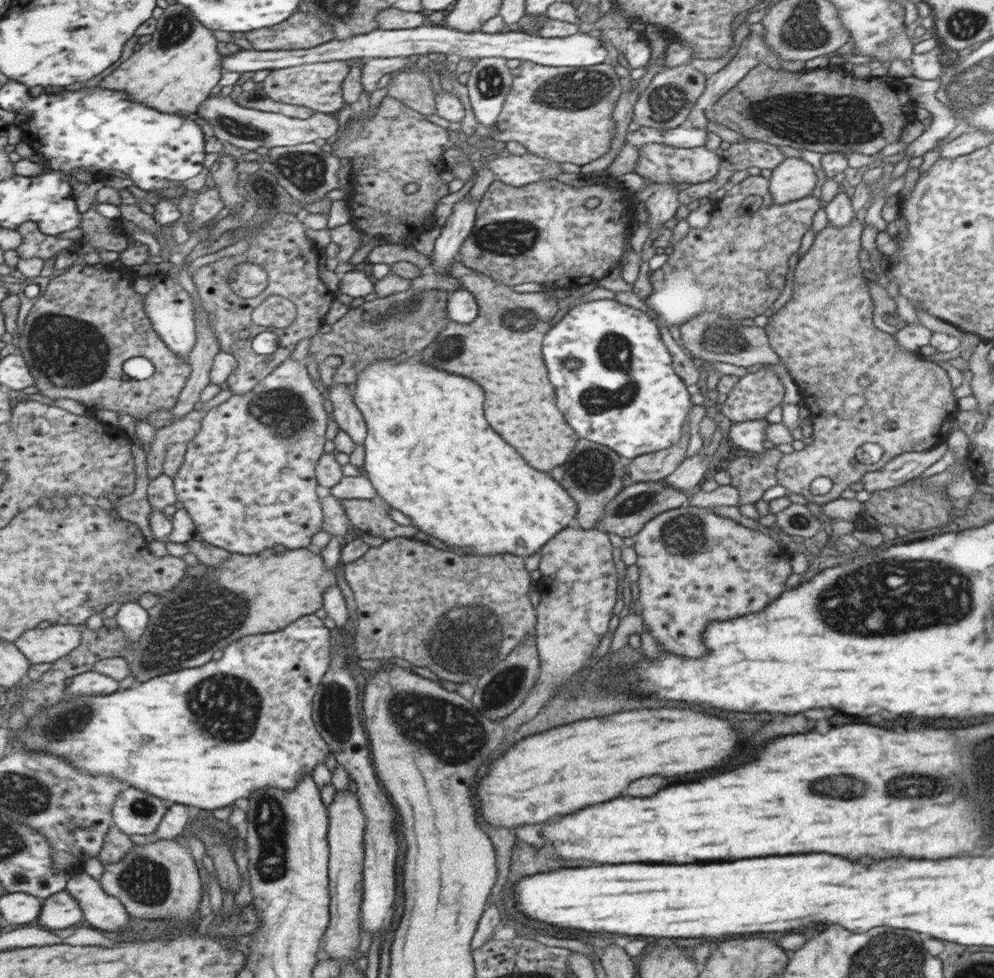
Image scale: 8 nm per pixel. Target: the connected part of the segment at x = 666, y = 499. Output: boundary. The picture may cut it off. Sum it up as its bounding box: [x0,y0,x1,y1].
[595,481,688,538]

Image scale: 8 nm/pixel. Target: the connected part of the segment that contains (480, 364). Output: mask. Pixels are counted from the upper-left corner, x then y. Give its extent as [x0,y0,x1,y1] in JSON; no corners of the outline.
[417,258,580,473]

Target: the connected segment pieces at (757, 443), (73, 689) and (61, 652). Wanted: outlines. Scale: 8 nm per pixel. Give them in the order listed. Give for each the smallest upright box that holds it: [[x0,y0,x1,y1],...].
[[729,419,770,453],[63,670,119,698],[13,624,84,664]]

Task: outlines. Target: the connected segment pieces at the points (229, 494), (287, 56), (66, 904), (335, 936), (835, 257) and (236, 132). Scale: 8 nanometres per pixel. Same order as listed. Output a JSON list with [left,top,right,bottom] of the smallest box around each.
[[173,358,330,554],[222,23,608,73],[38,890,84,930],[322,790,365,960],[765,220,959,505],[200,94,343,152]]

